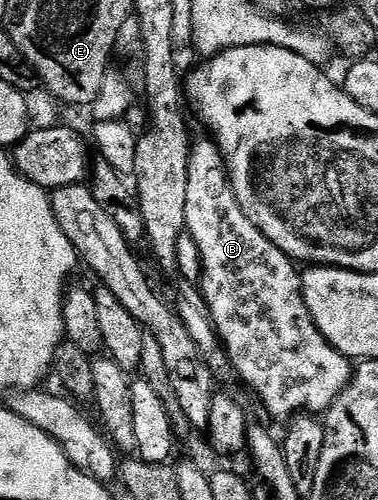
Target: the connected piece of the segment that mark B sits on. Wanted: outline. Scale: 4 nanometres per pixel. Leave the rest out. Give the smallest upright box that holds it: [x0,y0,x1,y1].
[185,136,354,419]

